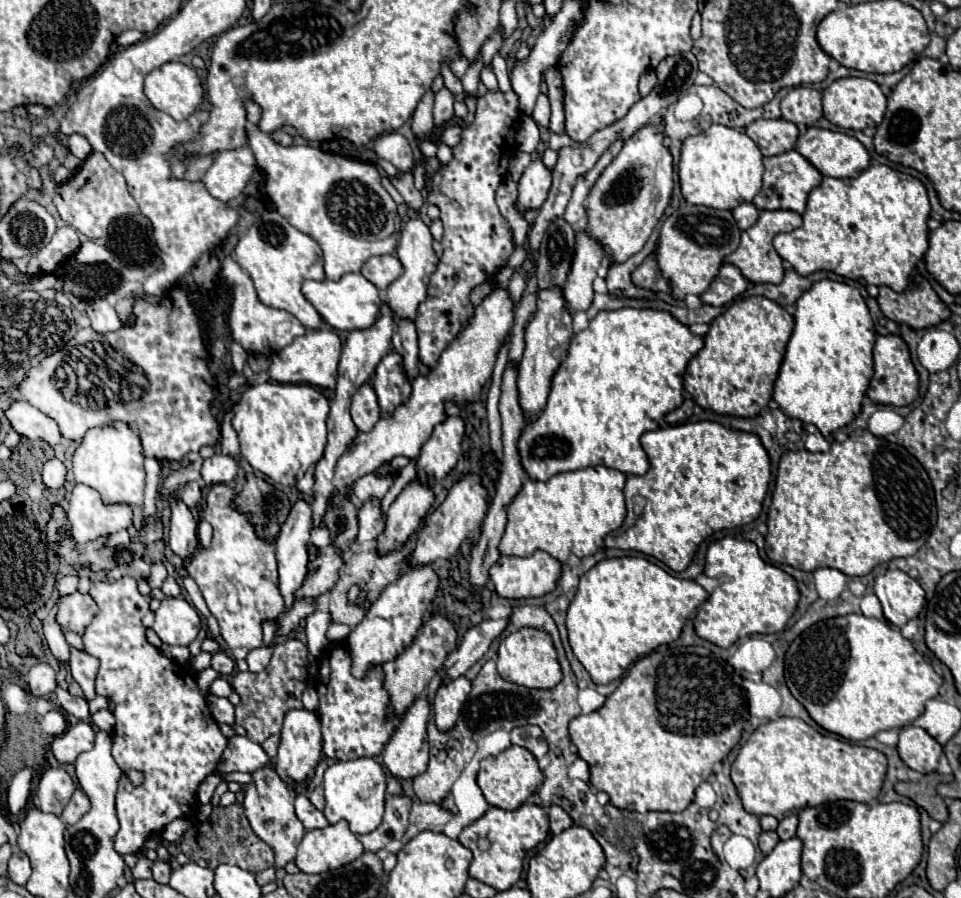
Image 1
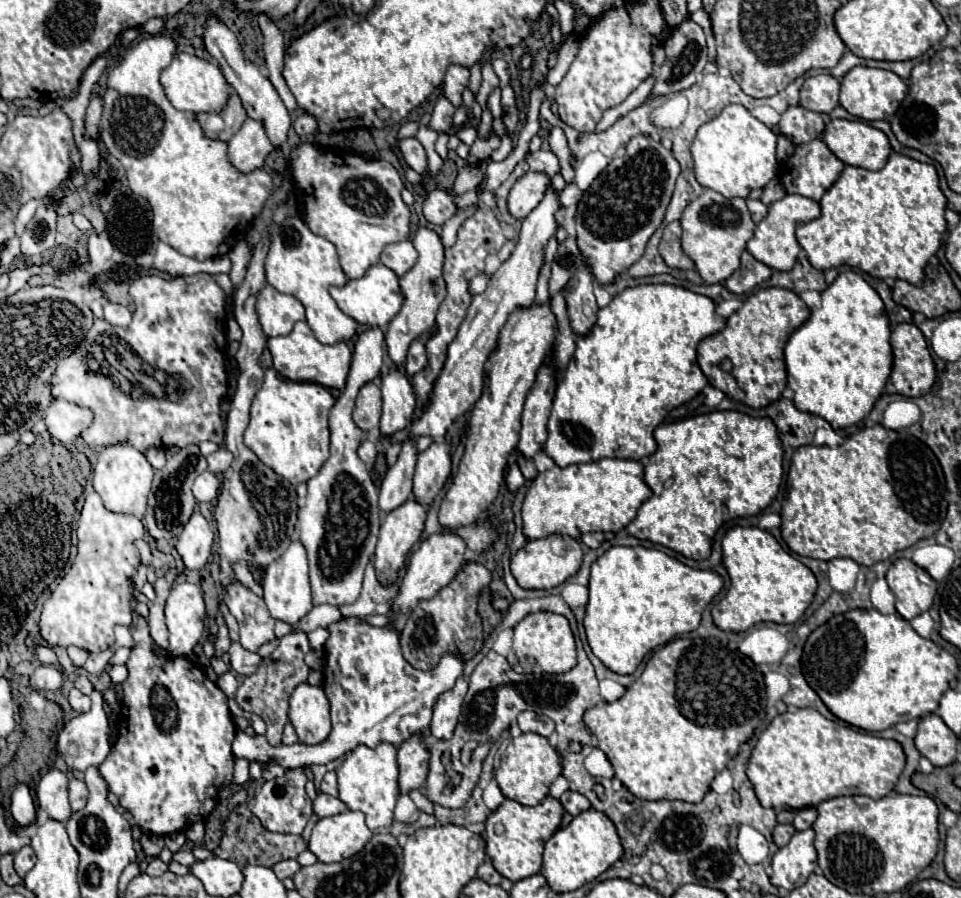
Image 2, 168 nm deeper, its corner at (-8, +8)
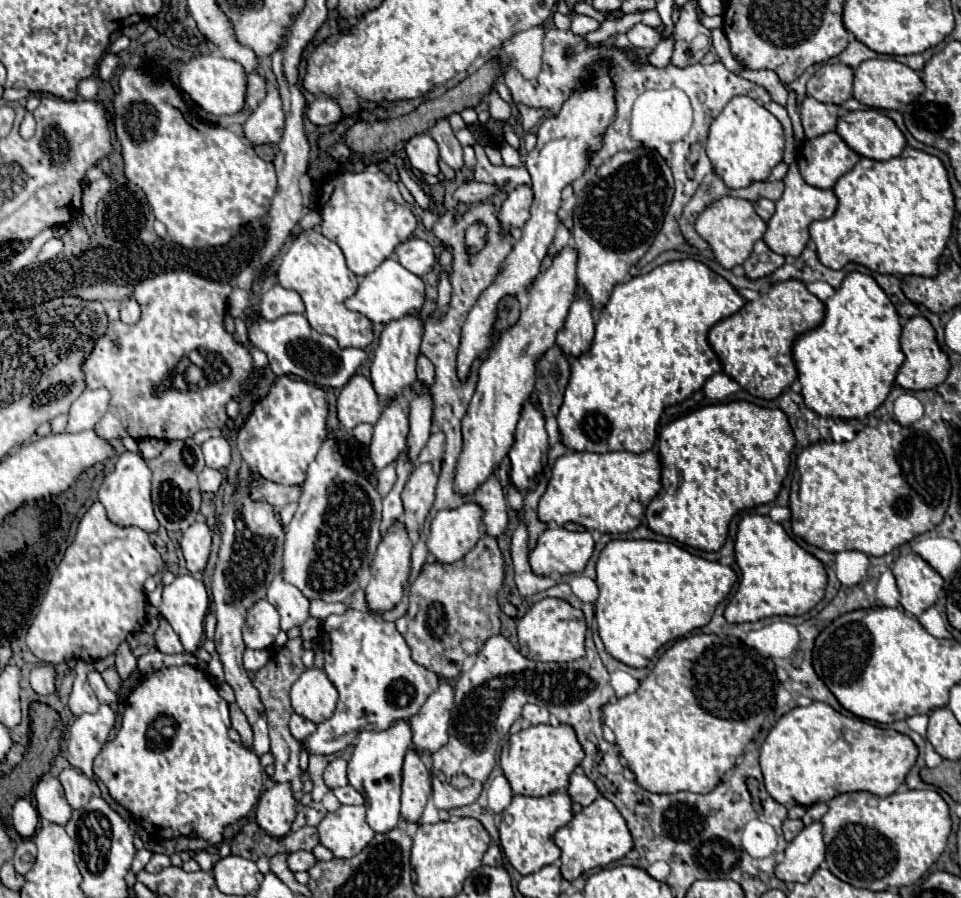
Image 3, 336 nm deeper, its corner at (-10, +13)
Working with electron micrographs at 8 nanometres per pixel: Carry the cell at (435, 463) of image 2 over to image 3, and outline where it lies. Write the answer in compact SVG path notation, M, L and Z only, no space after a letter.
M418 465L418 469L412 471L408 483L402 491L402 503L404 503L404 527L408 531L420 533L426 521L428 511L434 503L434 489L438 483L438 475L434 473L432 465Z

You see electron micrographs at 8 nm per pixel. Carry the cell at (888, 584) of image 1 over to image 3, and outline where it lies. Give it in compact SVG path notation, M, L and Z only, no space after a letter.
M916 553L900 555L892 565L892 573L902 595L900 605L904 611L920 617L928 607L936 603L942 589L942 577L930 569L930 565Z

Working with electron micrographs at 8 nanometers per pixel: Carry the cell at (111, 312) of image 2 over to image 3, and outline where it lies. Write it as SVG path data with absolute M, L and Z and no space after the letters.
M126 299L126 301L120 303L120 307L122 307L120 319L122 319L124 323L132 325L132 323L136 323L136 321L140 319L140 305L136 303L136 299Z

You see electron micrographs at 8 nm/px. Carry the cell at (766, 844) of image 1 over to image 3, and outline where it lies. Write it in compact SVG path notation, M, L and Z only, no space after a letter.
M786 819L784 825L782 825L782 831L784 831L784 837L786 841L792 841L800 831L804 829L804 823L798 819L798 821L792 821L792 819Z

